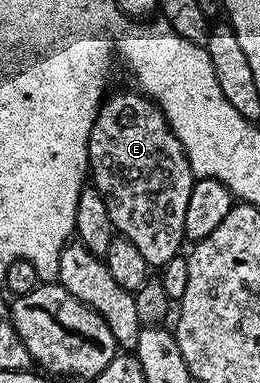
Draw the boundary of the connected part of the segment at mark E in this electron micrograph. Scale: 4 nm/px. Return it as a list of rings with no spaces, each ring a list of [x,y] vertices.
[[[132,91],[106,95],[97,111],[89,139],[91,184],[99,190],[103,202],[107,202],[107,214],[111,214],[116,235],[134,243],[150,269],[160,270],[167,262],[171,262],[171,258],[179,255],[181,244],[186,243],[183,221],[187,215],[187,201],[191,199],[195,177],[187,162],[185,148],[169,129],[161,107],[140,91]]]

